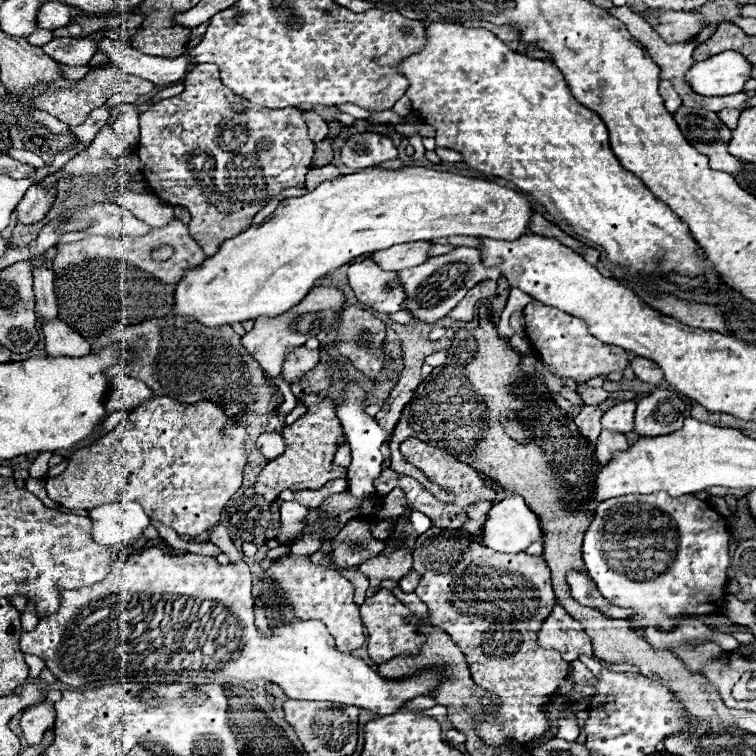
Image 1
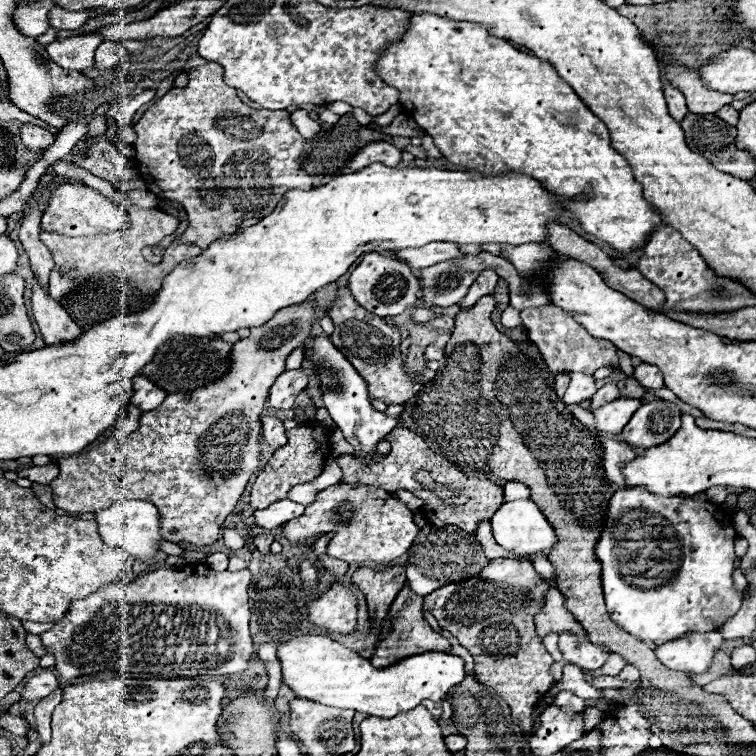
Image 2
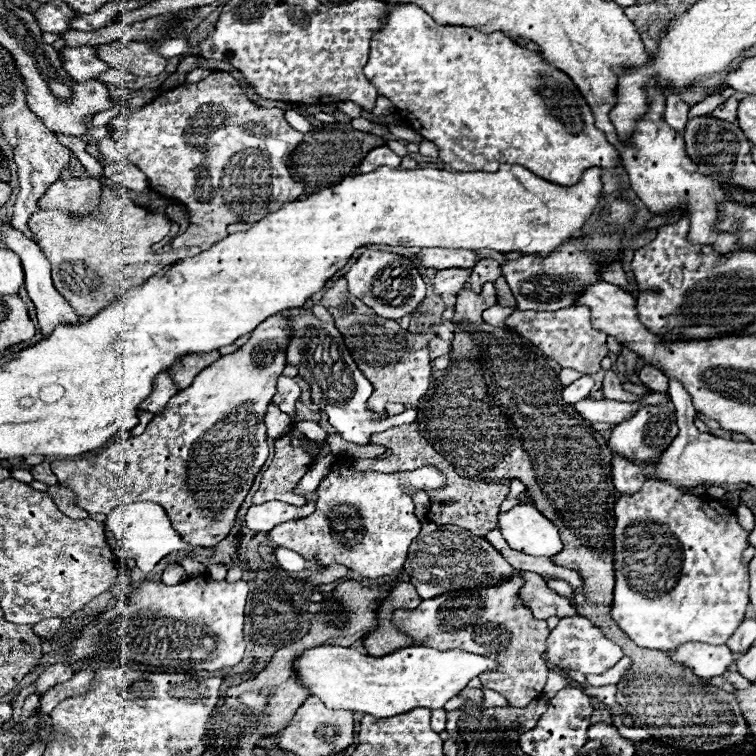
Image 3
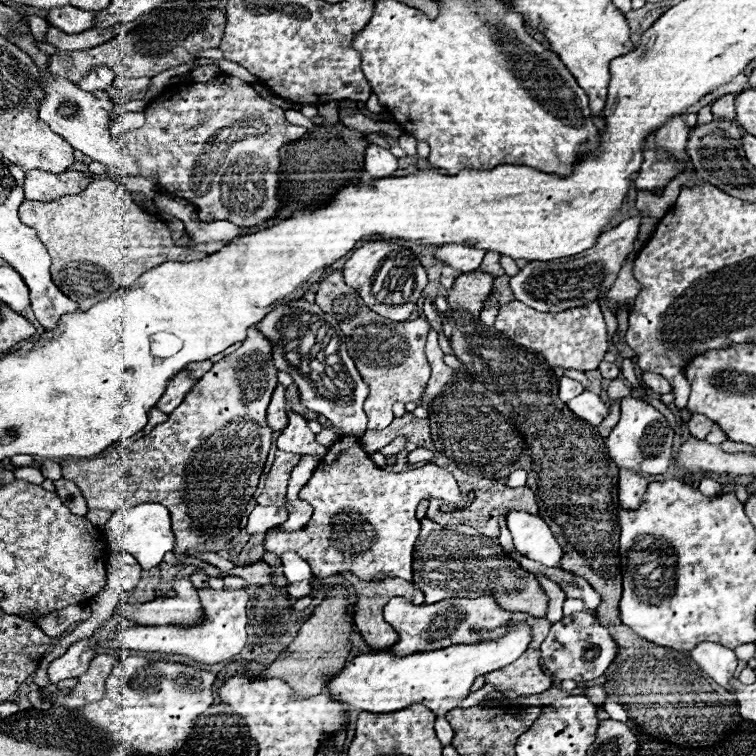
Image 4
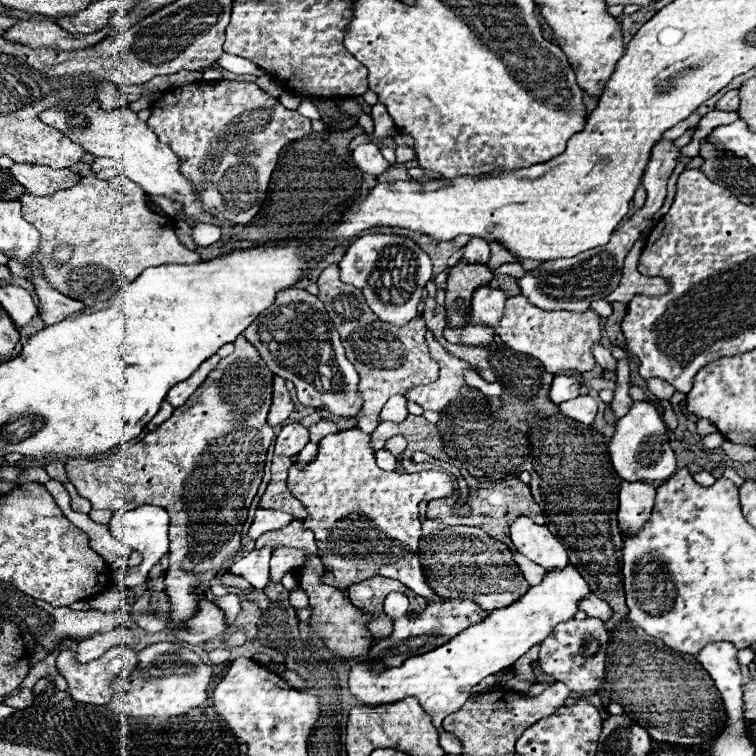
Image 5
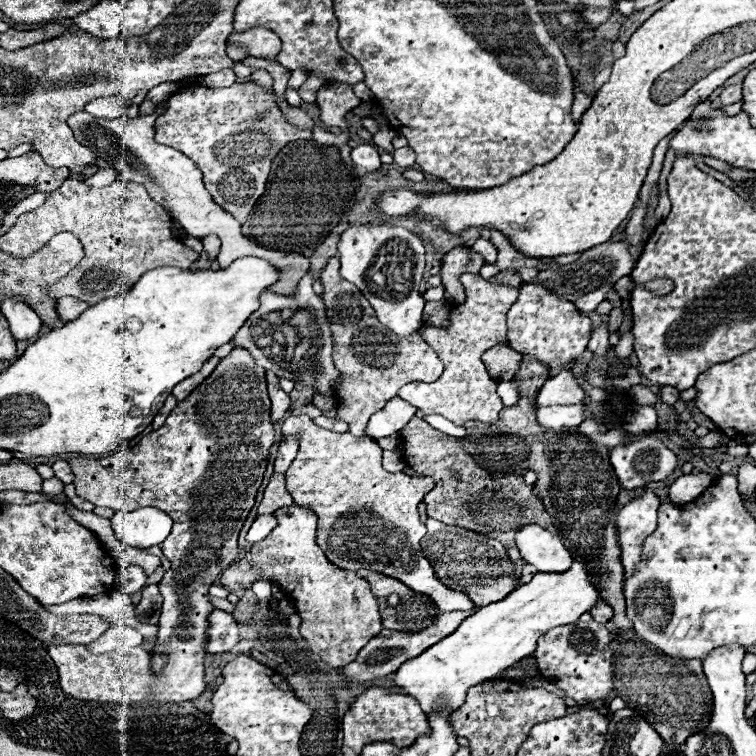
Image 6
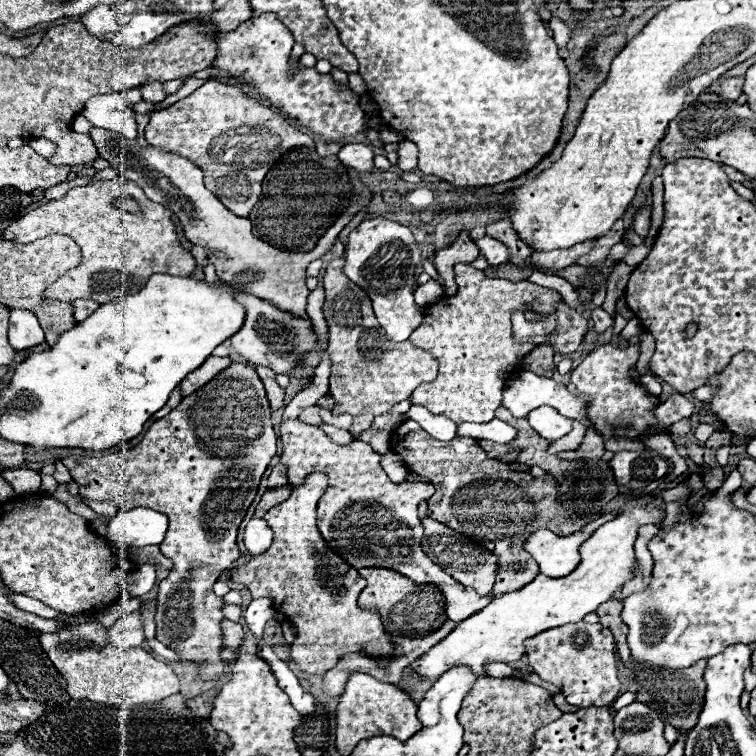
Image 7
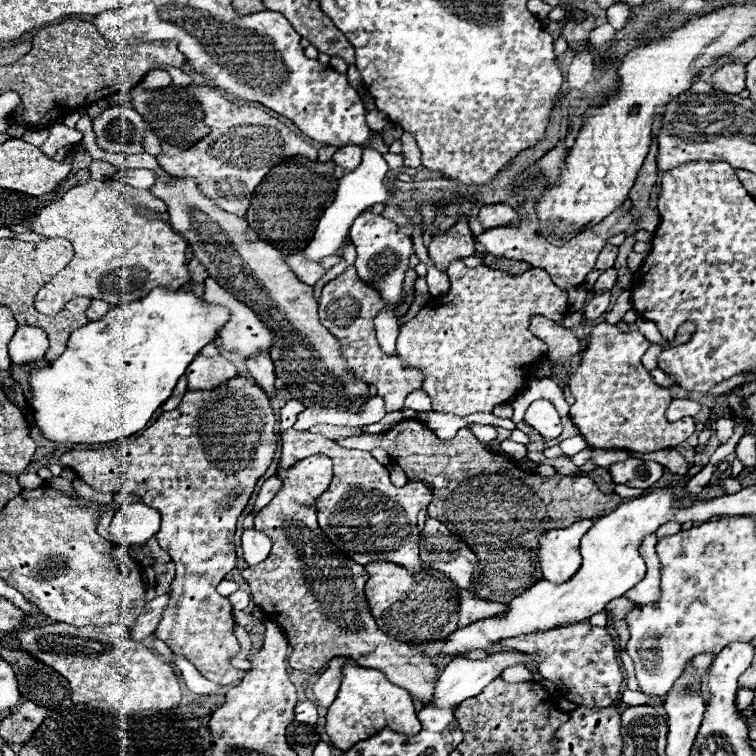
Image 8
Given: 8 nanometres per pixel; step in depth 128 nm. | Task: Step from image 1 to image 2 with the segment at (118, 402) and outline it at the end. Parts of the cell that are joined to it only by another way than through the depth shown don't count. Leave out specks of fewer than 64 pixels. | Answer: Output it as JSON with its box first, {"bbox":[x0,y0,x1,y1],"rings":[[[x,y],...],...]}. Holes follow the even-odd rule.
{"bbox":[130,378,166,412],"rings":[[[134,378],[132,380],[130,404],[138,406],[140,410],[144,410],[144,412],[154,410],[164,402],[164,398],[166,398],[164,390],[160,390],[158,386],[152,386],[152,382],[148,382],[146,378]]]}

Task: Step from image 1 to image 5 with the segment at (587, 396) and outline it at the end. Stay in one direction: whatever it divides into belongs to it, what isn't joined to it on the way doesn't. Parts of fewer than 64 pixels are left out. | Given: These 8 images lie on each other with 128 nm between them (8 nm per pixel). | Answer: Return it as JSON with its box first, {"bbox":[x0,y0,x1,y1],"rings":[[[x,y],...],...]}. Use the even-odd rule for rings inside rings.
{"bbox":[550,376,580,402],"rings":[[[554,376],[552,390],[550,390],[550,400],[552,402],[566,402],[580,396],[580,382],[572,376]]]}

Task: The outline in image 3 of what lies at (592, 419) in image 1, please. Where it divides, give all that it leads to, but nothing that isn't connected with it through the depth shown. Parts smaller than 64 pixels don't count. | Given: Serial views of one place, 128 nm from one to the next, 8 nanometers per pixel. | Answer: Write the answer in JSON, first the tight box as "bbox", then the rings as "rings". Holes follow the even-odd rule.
{"bbox":[602,370,641,402],"rings":[[[612,370],[606,372],[606,378],[604,378],[604,382],[602,382],[602,392],[604,392],[604,398],[608,398],[608,400],[634,402],[641,398],[637,395],[630,394],[630,392],[626,392],[626,390],[622,388],[622,382],[620,382],[618,374],[612,372]]]}

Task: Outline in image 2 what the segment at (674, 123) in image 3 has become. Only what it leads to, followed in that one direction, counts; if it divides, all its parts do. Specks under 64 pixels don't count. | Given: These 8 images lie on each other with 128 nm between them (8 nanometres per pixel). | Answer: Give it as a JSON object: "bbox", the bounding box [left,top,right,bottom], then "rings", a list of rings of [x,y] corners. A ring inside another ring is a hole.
{"bbox":[664,84,688,122],"rings":[[[666,84],[666,86],[664,86],[664,96],[666,96],[666,102],[668,102],[670,116],[672,116],[676,122],[680,122],[680,120],[688,114],[684,96],[682,96],[680,90],[676,90],[672,84]]]}

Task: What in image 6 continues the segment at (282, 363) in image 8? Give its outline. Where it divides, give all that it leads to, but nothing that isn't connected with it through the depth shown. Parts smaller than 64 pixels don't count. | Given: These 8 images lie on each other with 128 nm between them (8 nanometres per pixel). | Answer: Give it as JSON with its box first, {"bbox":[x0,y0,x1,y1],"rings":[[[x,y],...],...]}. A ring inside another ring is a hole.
{"bbox":[66,102,308,294],"rings":[[[160,102],[152,116],[130,118],[128,114],[122,114],[116,120],[102,120],[102,118],[90,116],[88,112],[76,112],[66,122],[74,132],[74,138],[82,146],[90,148],[98,158],[114,162],[120,178],[136,182],[136,184],[144,184],[148,194],[160,206],[164,206],[170,214],[174,214],[174,218],[182,224],[182,228],[188,234],[192,234],[194,238],[204,238],[206,234],[216,234],[222,240],[222,248],[218,254],[220,268],[230,266],[240,256],[264,258],[280,270],[280,280],[274,286],[270,286],[268,290],[278,292],[278,294],[292,294],[296,284],[300,282],[300,278],[308,272],[308,258],[304,258],[300,254],[264,250],[258,244],[250,242],[246,236],[242,236],[240,222],[232,214],[224,212],[206,192],[206,188],[202,184],[202,174],[194,166],[194,162],[188,156],[180,154],[178,150],[154,142],[154,120],[162,114],[162,110],[166,110],[166,102]]]}

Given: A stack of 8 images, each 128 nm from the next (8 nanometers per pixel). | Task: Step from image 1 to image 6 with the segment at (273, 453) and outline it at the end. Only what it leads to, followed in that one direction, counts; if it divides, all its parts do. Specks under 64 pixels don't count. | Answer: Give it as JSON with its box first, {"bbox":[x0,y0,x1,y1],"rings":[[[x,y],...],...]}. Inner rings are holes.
{"bbox":[266,372,290,422],"rings":[[[266,372],[266,380],[268,380],[268,392],[270,392],[270,400],[272,400],[272,422],[278,422],[284,418],[284,414],[290,408],[290,398],[284,390],[280,390],[278,386],[278,376],[272,372]]]}

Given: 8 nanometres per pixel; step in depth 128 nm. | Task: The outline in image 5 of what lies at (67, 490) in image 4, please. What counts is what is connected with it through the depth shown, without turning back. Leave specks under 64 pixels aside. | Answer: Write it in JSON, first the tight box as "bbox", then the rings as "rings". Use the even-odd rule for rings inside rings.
{"bbox":[64,482,90,514],"rings":[[[64,482],[64,488],[66,488],[66,490],[68,490],[68,494],[70,494],[70,500],[72,500],[72,502],[70,502],[70,506],[72,506],[72,510],[74,510],[74,512],[88,514],[88,512],[90,512],[90,502],[88,502],[86,498],[82,498],[70,482]]]}

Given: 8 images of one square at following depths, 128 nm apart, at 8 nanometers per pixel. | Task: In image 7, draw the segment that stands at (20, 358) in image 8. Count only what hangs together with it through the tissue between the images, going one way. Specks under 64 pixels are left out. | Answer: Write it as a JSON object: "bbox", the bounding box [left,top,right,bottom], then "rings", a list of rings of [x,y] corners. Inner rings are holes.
{"bbox":[8,308,44,350],"rings":[[[12,308],[8,338],[10,338],[10,344],[14,350],[24,350],[24,348],[32,348],[32,346],[44,342],[44,332],[38,324],[38,318],[30,310]]]}

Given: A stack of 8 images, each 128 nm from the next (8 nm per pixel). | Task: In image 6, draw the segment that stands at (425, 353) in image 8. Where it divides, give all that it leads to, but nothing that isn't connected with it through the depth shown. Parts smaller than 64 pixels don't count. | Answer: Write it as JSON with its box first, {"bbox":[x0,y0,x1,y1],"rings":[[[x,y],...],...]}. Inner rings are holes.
{"bbox":[400,274,518,424],"rings":[[[462,274],[460,282],[466,288],[466,302],[452,308],[450,326],[448,328],[424,326],[420,330],[422,338],[444,362],[442,376],[432,384],[406,384],[404,390],[400,390],[400,398],[420,408],[424,414],[442,414],[454,424],[464,424],[466,420],[480,420],[492,424],[498,420],[498,414],[504,408],[504,404],[496,394],[496,380],[488,376],[480,356],[496,344],[508,344],[506,312],[508,306],[516,302],[518,288],[510,288],[504,284],[490,284],[482,276],[474,274]]]}

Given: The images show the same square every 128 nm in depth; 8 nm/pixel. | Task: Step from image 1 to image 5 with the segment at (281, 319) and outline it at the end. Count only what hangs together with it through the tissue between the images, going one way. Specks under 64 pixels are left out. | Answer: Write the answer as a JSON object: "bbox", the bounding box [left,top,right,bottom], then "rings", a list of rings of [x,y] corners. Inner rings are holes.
{"bbox":[66,336,274,624],"rings":[[[240,336],[236,342],[234,342],[234,352],[226,358],[220,360],[220,364],[208,374],[208,378],[204,380],[204,384],[198,386],[198,390],[192,394],[192,398],[188,398],[188,402],[180,408],[174,410],[174,414],[164,422],[160,424],[154,432],[150,432],[148,436],[144,436],[144,440],[136,442],[134,446],[130,446],[126,450],[126,454],[120,454],[116,450],[108,452],[104,458],[98,458],[98,460],[68,460],[66,462],[66,472],[68,472],[68,480],[76,486],[78,494],[86,500],[90,500],[92,508],[94,510],[128,510],[128,508],[138,508],[140,504],[158,504],[162,508],[168,510],[170,514],[170,568],[166,570],[166,594],[170,598],[170,618],[176,620],[178,624],[184,622],[186,618],[190,618],[192,614],[196,614],[198,610],[198,594],[196,594],[196,588],[204,582],[210,582],[230,560],[234,554],[238,554],[240,550],[240,530],[242,530],[242,524],[248,516],[248,508],[256,496],[256,490],[262,482],[262,472],[264,472],[264,460],[266,460],[266,452],[268,452],[268,446],[274,438],[274,432],[272,432],[272,426],[266,424],[266,414],[270,410],[270,404],[272,404],[272,380],[274,380],[274,374],[272,370],[264,364],[264,360],[260,358],[258,350],[244,338]]]}

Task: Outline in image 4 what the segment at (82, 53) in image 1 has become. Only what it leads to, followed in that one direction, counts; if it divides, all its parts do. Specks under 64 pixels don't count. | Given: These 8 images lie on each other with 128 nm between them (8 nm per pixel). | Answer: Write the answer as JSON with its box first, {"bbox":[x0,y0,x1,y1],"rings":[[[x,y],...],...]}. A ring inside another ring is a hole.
{"bbox":[78,66,114,92],"rings":[[[96,66],[80,80],[78,86],[82,90],[88,90],[88,92],[92,92],[92,90],[106,90],[112,84],[112,80],[114,80],[114,72],[108,66]]]}

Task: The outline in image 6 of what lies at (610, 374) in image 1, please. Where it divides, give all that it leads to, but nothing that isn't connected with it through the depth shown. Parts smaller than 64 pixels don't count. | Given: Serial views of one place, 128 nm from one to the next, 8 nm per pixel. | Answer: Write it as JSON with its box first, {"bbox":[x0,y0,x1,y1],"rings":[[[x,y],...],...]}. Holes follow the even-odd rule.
{"bbox":[506,284,592,368],"rings":[[[524,284],[520,288],[518,300],[506,314],[508,320],[508,346],[520,354],[534,356],[546,368],[562,368],[566,364],[578,362],[586,352],[590,334],[592,334],[592,320],[582,316],[572,304],[564,298],[550,294],[542,286]]]}

